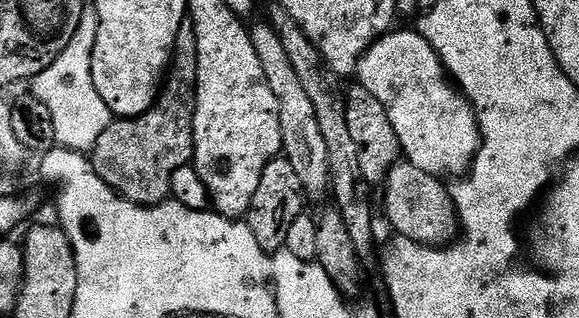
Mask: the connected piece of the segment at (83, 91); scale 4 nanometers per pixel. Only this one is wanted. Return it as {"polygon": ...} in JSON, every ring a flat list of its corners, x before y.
{"polygon":[[85,18,78,26,70,46,66,46,60,57,30,84,34,94,32,96,42,106,46,106,53,116,57,145,65,144,76,152,87,153,95,148,98,138,110,127,114,119,106,102,102,102,102,94,98,94,92,77,92,55,95,45,96,21]]}

